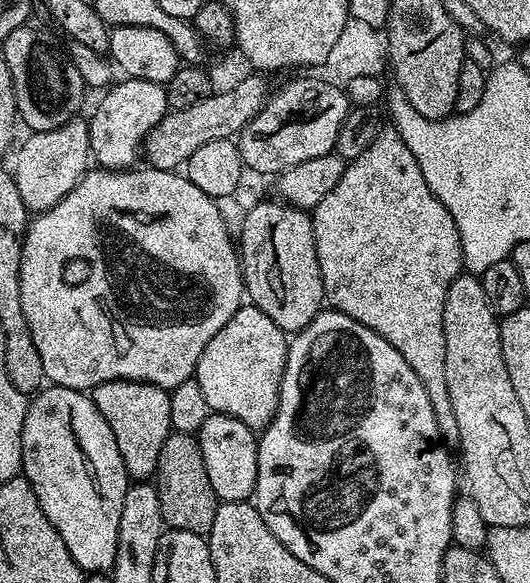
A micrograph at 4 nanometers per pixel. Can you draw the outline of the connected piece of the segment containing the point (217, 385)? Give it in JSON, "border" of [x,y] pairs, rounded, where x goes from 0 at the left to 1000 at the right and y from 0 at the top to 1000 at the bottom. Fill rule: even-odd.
{"border":[[[475,523],[451,527],[447,537],[440,537],[440,544],[432,544],[432,551],[413,566],[409,578],[402,578],[394,592],[387,592],[387,605],[379,605],[364,645],[379,660],[379,674],[387,674],[387,688],[396,695],[400,707],[447,715],[447,722],[470,729],[475,736],[508,731],[526,693],[543,587],[543,576],[492,530]]]}

